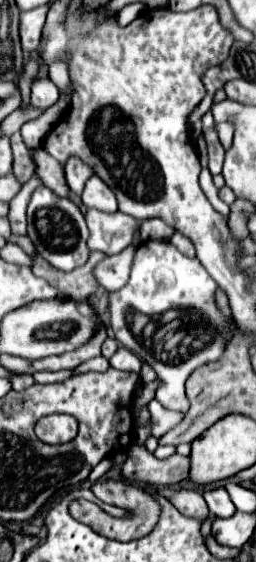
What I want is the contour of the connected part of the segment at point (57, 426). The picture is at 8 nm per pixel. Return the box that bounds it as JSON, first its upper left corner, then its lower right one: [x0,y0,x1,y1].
[34,414,78,444]

